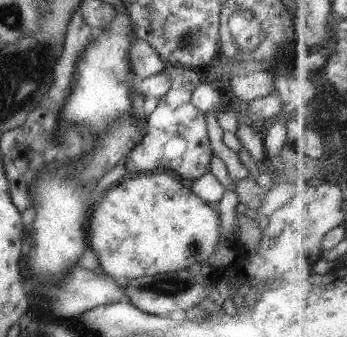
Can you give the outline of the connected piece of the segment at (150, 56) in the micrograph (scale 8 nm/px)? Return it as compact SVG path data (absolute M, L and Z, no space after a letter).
M137 37L131 40L127 50L127 59L131 71L139 80L163 70L165 66L152 47Z

